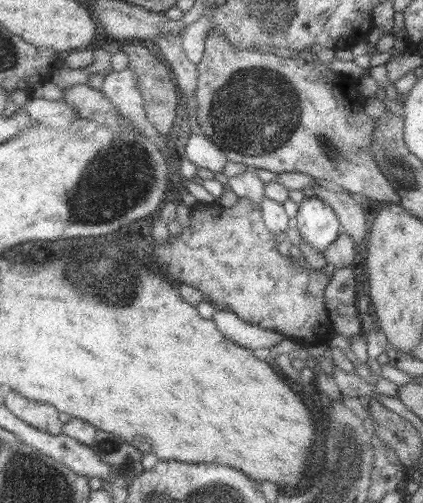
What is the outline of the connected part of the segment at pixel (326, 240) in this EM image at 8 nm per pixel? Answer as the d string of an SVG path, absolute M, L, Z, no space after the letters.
M315 196L303 199L296 218L301 237L319 253L325 251L343 231L333 208Z

